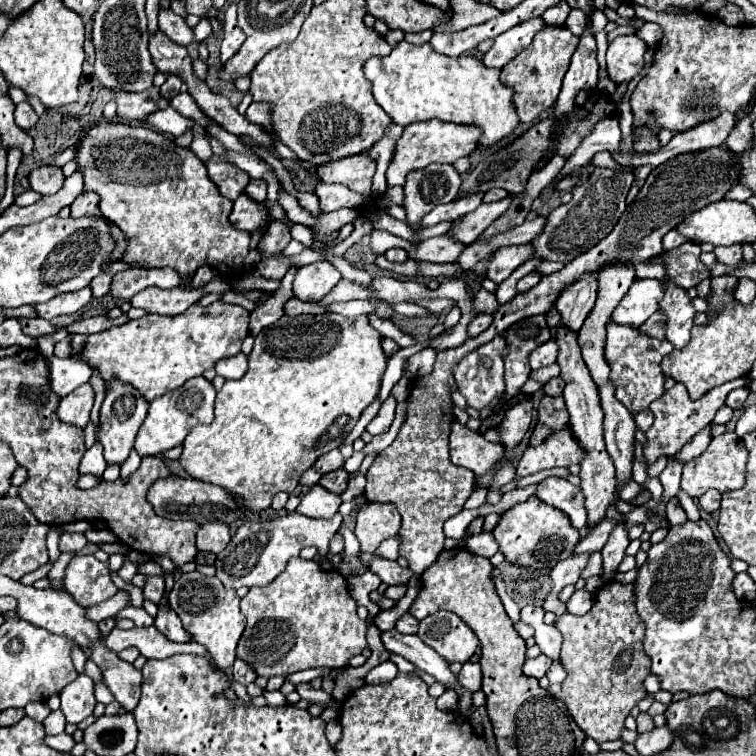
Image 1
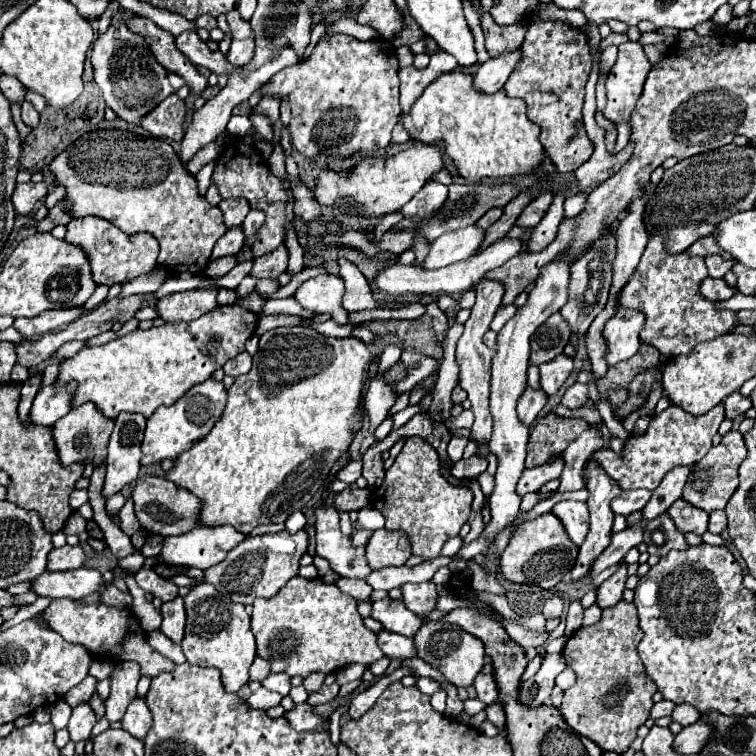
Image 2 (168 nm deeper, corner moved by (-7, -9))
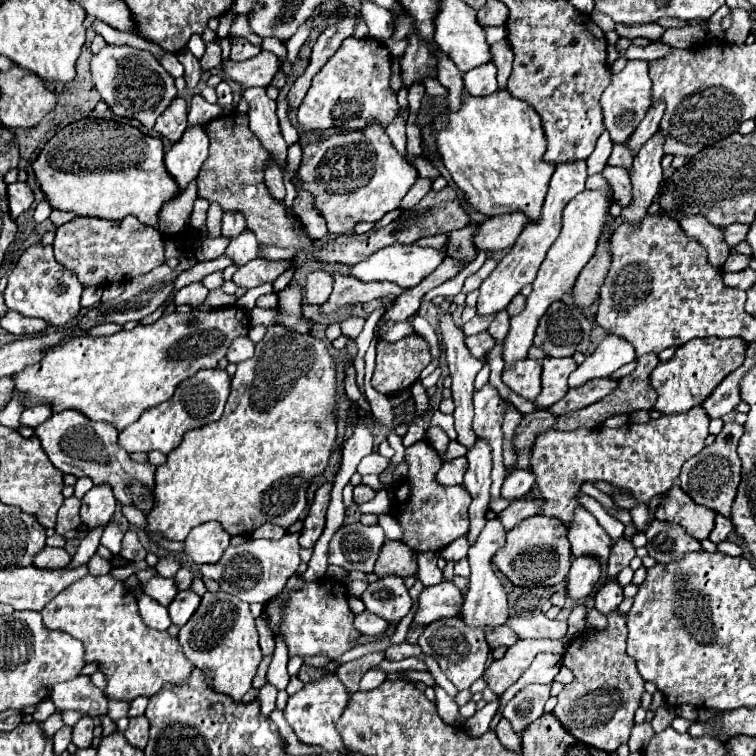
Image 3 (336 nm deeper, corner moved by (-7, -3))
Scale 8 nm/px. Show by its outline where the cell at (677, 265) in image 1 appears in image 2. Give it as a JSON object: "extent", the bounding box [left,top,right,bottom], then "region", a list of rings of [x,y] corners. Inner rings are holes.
{"extent":[700,278,736,300],"region":[[[704,278],[704,282],[700,282],[700,294],[706,300],[728,300],[730,296],[734,296],[736,288],[730,288],[724,280],[714,280],[714,278]]]}

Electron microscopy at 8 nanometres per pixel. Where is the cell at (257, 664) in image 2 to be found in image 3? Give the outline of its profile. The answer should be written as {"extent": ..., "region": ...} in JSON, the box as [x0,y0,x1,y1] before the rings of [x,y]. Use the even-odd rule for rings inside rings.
{"extent":[256,616,274,654],"region":[[[264,616],[256,618],[256,628],[258,628],[258,634],[260,634],[260,648],[262,648],[262,654],[272,654],[274,652],[274,634],[268,626],[268,620]]]}

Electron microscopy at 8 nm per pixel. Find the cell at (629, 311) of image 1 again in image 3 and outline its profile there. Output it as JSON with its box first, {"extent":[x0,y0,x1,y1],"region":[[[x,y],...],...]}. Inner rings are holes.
{"extent":[568,334,636,388],"region":[[[610,334],[606,340],[600,342],[600,346],[590,354],[584,364],[580,364],[568,378],[568,386],[576,388],[586,384],[588,380],[604,378],[622,368],[624,364],[632,362],[636,358],[632,344],[622,340],[620,336]]]}

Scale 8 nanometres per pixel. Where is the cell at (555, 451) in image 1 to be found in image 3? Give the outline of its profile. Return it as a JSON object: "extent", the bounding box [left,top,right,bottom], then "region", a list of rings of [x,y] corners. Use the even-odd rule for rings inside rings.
{"extent":[502,470,534,500],"region":[[[516,470],[510,476],[506,476],[502,484],[502,498],[506,500],[522,498],[532,484],[534,484],[534,474],[530,470]]]}

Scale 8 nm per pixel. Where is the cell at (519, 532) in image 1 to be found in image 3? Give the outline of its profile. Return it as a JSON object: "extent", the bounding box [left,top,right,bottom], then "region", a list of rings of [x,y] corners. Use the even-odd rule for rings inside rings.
{"extent":[492,516,570,586],"region":[[[530,516],[522,520],[518,526],[514,526],[510,532],[506,532],[506,544],[492,556],[492,562],[496,568],[514,584],[514,586],[554,586],[560,584],[570,570],[570,544],[566,538],[566,526],[548,516]],[[568,546],[568,552],[556,552],[556,548]]]}

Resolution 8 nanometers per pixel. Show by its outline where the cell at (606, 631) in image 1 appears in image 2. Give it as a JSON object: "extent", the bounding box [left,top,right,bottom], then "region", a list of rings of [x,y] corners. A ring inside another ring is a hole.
{"extent":[560,600,656,754],"region":[[[620,600],[616,606],[610,606],[602,612],[600,622],[586,626],[586,628],[578,628],[568,638],[564,652],[562,652],[566,658],[566,666],[570,666],[576,672],[576,684],[564,692],[564,700],[560,706],[562,716],[566,718],[572,730],[590,738],[602,750],[612,750],[616,754],[624,754],[628,750],[628,746],[636,738],[638,726],[642,726],[648,720],[650,710],[654,706],[652,696],[656,692],[656,684],[652,682],[652,678],[648,678],[648,674],[644,674],[644,666],[636,652],[636,646],[642,636],[644,634],[638,624],[636,606]]]}

